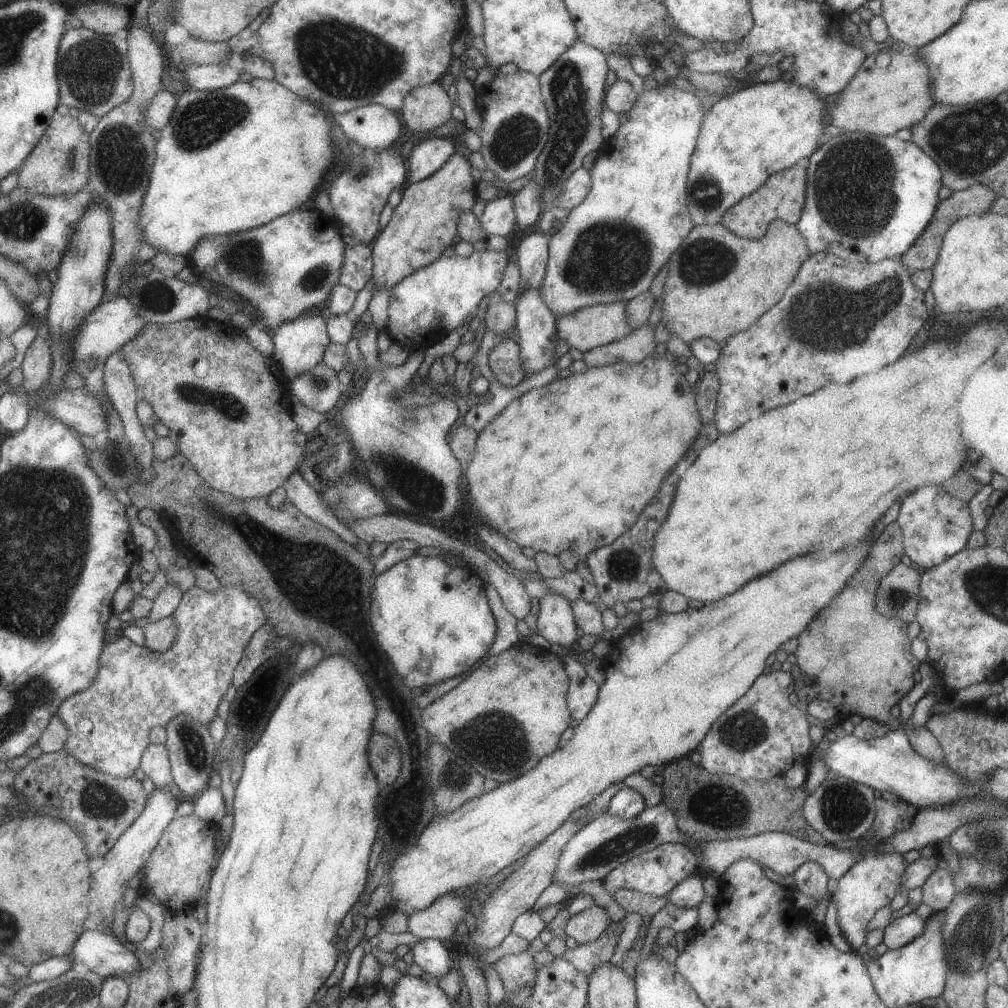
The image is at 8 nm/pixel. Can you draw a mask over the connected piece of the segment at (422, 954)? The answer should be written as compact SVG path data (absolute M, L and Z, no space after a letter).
M419 939L408 951L423 972L432 974L434 982L449 970L449 954L439 939Z

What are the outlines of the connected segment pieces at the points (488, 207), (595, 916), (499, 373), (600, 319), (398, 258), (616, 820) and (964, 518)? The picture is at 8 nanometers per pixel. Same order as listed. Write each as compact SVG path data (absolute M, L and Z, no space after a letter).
M501 193L485 203L479 222L487 235L505 237L513 230L516 220L512 206L512 194L509 193Z
M591 904L567 919L563 934L571 936L578 945L587 944L597 940L609 923L605 909Z
M506 338L497 343L488 354L490 371L501 386L514 387L524 378L518 350L518 344Z
M617 301L614 303L605 303L600 305L589 305L575 311L572 315L563 315L556 318L556 329L558 338L569 346L569 348L576 348L581 353L598 347L599 345L606 345L620 338L627 336L632 328L626 321L626 303Z
M458 145L431 176L402 187L400 202L392 209L385 227L371 241L374 290L391 288L419 267L431 264L447 246L451 246L459 215L471 211L477 198L471 168L467 152Z
M662 800L628 819L601 813L564 844L553 873L553 882L567 888L585 881L601 880L627 859L653 850L663 843L683 843L691 848L694 847L692 842L676 828L674 812Z
M925 485L908 494L900 505L896 523L899 525L902 534L902 545L904 554L910 558L910 562L919 570L927 570L945 562L961 549L967 548L968 536L973 531L971 516L969 515L968 501L962 501L951 496L944 486Z

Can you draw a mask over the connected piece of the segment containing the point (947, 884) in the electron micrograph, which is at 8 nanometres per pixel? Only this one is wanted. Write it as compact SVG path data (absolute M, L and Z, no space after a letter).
M935 869L921 887L922 903L927 904L933 913L945 911L957 891L947 869Z

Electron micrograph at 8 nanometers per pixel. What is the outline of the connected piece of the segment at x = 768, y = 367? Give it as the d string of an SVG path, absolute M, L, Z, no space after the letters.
M831 253L810 254L779 302L759 316L747 330L727 337L721 345L714 362L719 382L714 423L720 434L739 428L766 410L811 394L825 382L849 382L857 374L869 374L871 370L895 362L929 316L923 291L913 286L910 276L899 257L863 264L843 260Z

